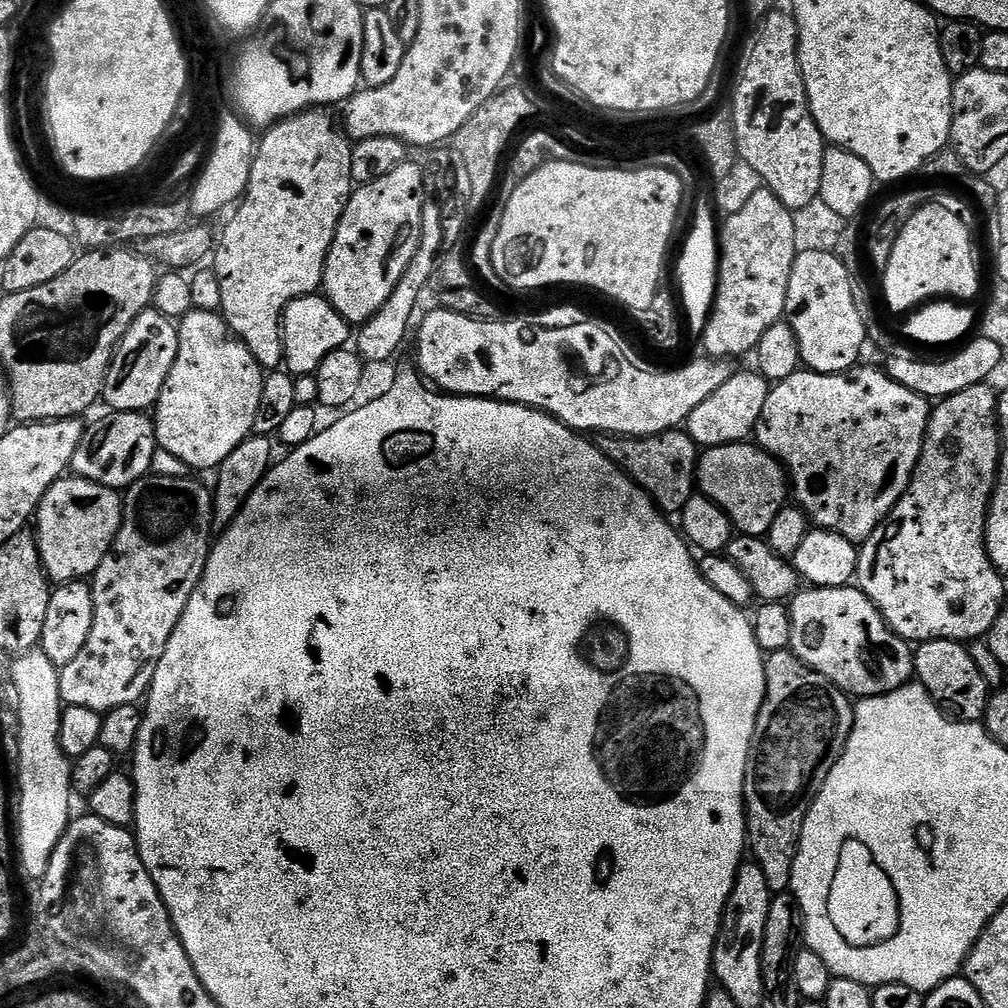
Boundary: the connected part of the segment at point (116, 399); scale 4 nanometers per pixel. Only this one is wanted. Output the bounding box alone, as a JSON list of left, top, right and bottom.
[102,310,179,413]

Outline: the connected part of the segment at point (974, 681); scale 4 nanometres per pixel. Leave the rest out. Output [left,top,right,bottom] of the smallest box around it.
[914,641,990,722]

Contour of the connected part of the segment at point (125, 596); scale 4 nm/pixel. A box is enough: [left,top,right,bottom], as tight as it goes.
[59,474,214,714]

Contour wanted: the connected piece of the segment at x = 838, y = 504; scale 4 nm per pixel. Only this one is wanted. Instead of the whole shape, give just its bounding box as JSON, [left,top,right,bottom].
[754,366,929,546]

